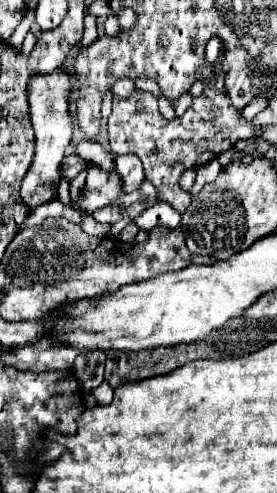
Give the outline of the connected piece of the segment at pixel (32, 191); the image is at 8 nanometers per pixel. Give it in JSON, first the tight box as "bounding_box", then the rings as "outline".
{"bounding_box":[21,67,73,209],"outline":[[[57,67],[51,75],[37,75],[29,81],[29,105],[31,105],[31,123],[37,137],[35,159],[31,169],[21,185],[21,199],[35,209],[37,205],[51,201],[57,195],[57,185],[61,179],[61,161],[63,151],[71,141],[73,119],[69,115],[69,97],[71,97],[71,73],[65,67]]]}

